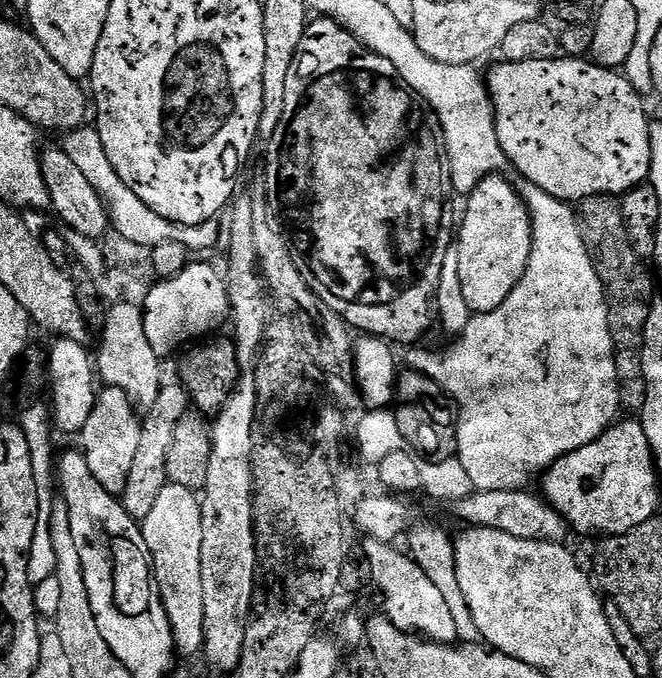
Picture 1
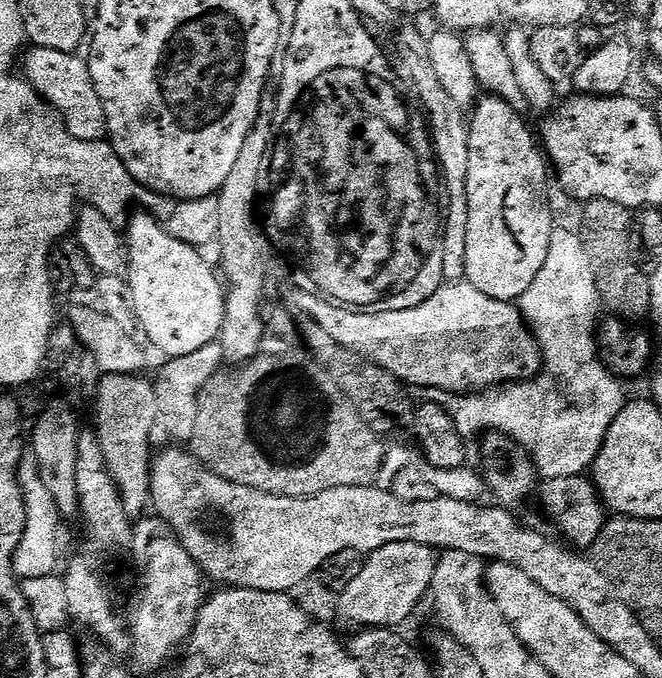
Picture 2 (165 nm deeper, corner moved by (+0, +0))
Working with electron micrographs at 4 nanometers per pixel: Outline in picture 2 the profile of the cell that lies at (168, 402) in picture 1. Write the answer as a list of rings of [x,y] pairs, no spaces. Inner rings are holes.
[[[219,343],[202,346],[202,350],[194,350],[194,354],[186,354],[182,358],[171,358],[157,376],[156,386],[156,421],[152,431],[152,442],[156,446],[184,446],[194,434],[194,422],[198,422],[198,398],[200,392],[210,382],[215,372],[221,371],[225,363],[224,351]]]

